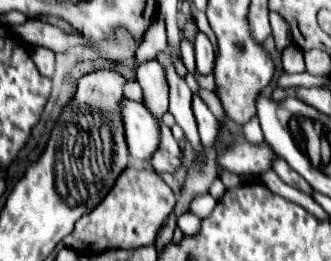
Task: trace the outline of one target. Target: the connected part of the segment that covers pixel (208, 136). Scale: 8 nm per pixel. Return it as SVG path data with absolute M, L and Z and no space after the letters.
M200 96L192 98L192 110L194 110L196 122L198 122L202 144L206 148L214 148L218 134L220 134L220 122L214 118L214 114L208 110L208 106L202 102Z

